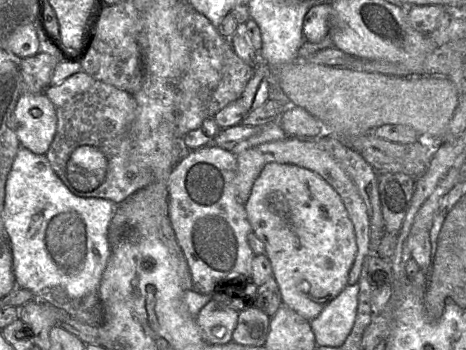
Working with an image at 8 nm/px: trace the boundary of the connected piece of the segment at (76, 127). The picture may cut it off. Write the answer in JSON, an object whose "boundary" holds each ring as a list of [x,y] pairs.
{"boundary":[[[84,71],[77,72],[62,83],[58,85],[49,85],[45,92],[47,97],[52,101],[56,108],[57,114],[57,130],[54,139],[49,147],[49,150],[45,154],[48,158],[50,165],[54,172],[59,176],[59,178],[64,182],[64,184],[76,195],[82,197],[97,197],[105,198],[114,201],[115,203],[120,203],[139,189],[145,187],[150,182],[152,182],[152,174],[150,171],[138,167],[132,160],[132,153],[134,148],[134,121],[137,113],[137,104],[132,94],[114,87],[113,85],[106,84],[102,81],[96,80]]]}

